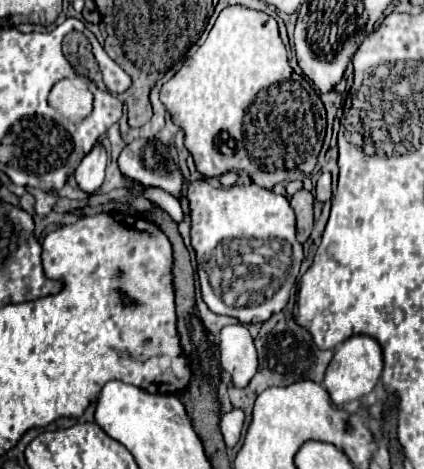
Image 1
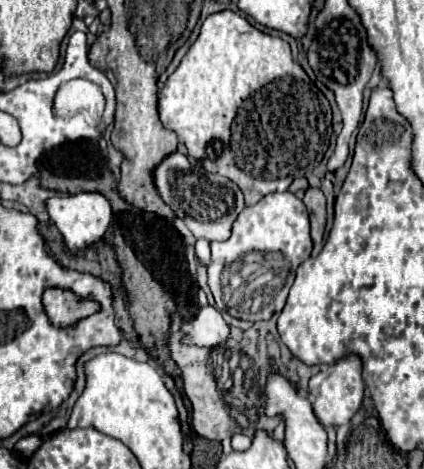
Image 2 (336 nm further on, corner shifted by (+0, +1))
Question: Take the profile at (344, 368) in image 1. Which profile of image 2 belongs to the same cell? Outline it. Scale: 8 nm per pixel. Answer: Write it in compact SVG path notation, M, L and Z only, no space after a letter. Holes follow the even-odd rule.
M356 353L344 355L334 365L310 377L310 395L314 401L314 413L318 421L326 425L344 425L350 423L364 397L364 381L362 381L362 359Z

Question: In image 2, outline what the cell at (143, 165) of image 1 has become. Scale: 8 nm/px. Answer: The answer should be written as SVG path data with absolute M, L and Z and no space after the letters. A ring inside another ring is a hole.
M180 151L170 153L164 157L152 171L154 187L158 189L158 195L164 199L164 203L186 223L186 227L192 231L194 237L204 237L208 241L222 241L230 237L230 223L238 217L238 213L246 207L242 199L242 191L236 183L222 175L212 175L206 171L206 175L196 175L194 167L190 165L188 157Z

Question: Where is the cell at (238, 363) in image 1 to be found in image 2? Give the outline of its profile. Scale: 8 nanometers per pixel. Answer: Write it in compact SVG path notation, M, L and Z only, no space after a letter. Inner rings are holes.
M202 307L192 321L182 323L186 333L186 343L198 347L218 347L230 339L230 325L224 321L222 313L214 307Z

